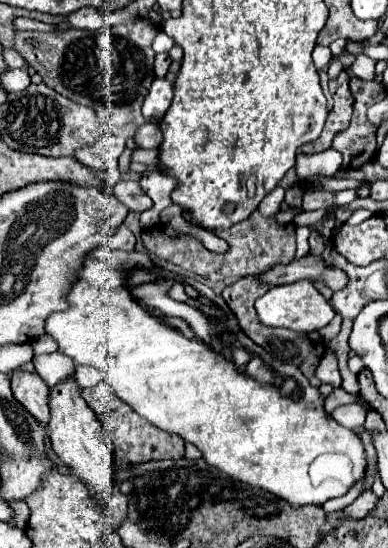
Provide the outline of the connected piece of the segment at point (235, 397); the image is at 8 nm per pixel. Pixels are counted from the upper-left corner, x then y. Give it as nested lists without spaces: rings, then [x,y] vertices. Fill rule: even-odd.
[[[102,245],[102,247],[96,247],[94,251],[88,253],[88,257],[84,259],[84,267],[82,267],[82,271],[80,271],[80,275],[78,275],[78,283],[76,283],[76,285],[70,289],[70,293],[68,293],[68,303],[70,303],[68,313],[50,313],[48,319],[46,319],[46,333],[48,333],[50,337],[56,339],[60,351],[62,351],[64,355],[72,357],[76,365],[90,365],[90,367],[96,367],[98,371],[102,371],[102,373],[106,375],[104,379],[112,385],[112,389],[116,391],[116,395],[118,395],[124,403],[128,403],[140,417],[148,419],[152,425],[156,425],[156,427],[162,429],[162,431],[178,433],[184,441],[194,443],[194,445],[202,451],[202,457],[204,457],[204,461],[208,461],[208,465],[220,469],[222,473],[230,475],[230,477],[236,479],[236,481],[244,481],[244,483],[248,483],[248,485],[252,485],[252,487],[260,487],[260,489],[264,489],[264,491],[268,491],[268,493],[272,493],[272,495],[276,495],[276,497],[282,497],[282,499],[290,501],[290,505],[296,505],[296,507],[300,507],[300,505],[324,505],[328,499],[340,497],[340,495],[348,493],[348,489],[350,489],[350,487],[364,475],[364,471],[366,471],[364,445],[362,445],[360,437],[358,437],[354,431],[350,431],[350,429],[338,425],[338,423],[324,411],[324,397],[320,395],[320,391],[318,391],[316,387],[312,387],[312,385],[308,383],[308,379],[302,375],[302,371],[300,371],[296,365],[280,363],[278,359],[274,359],[274,357],[268,355],[266,351],[258,349],[262,361],[264,361],[272,371],[276,371],[278,377],[292,377],[292,379],[296,381],[296,389],[292,391],[292,397],[290,397],[290,395],[282,395],[280,389],[276,389],[274,385],[268,385],[268,383],[262,385],[262,383],[254,381],[252,377],[248,377],[246,373],[240,373],[240,371],[234,367],[232,361],[228,361],[226,357],[222,357],[222,355],[216,353],[214,349],[206,347],[202,341],[198,341],[198,339],[186,339],[180,331],[176,331],[176,329],[164,325],[160,319],[152,317],[152,315],[130,295],[130,289],[126,287],[126,279],[128,279],[130,271],[132,271],[132,268],[135,266],[147,268],[155,265],[147,254],[135,250],[131,252],[112,250],[108,249],[106,245]],[[316,457],[320,457],[320,485],[314,485],[312,479],[310,479],[310,465],[312,465],[312,461],[314,461]]]

